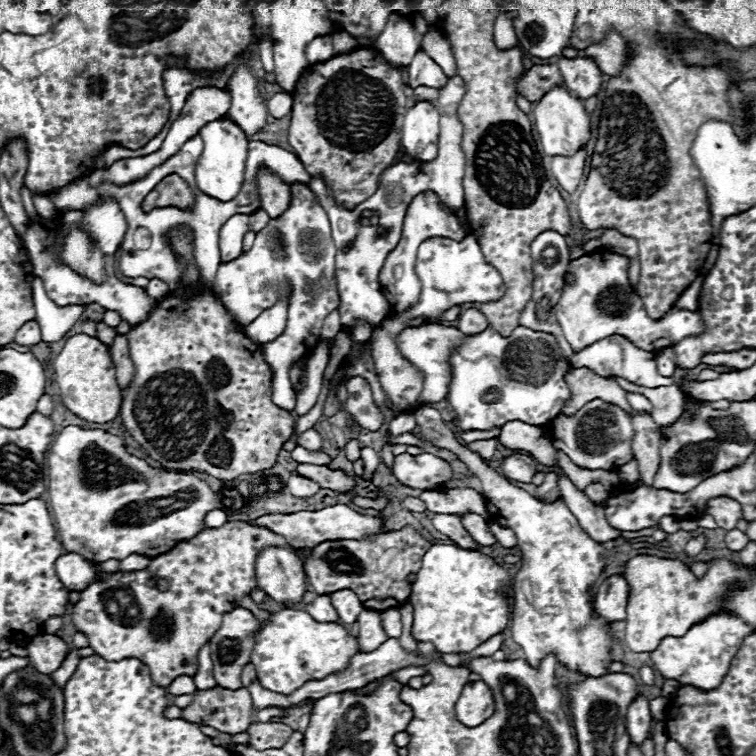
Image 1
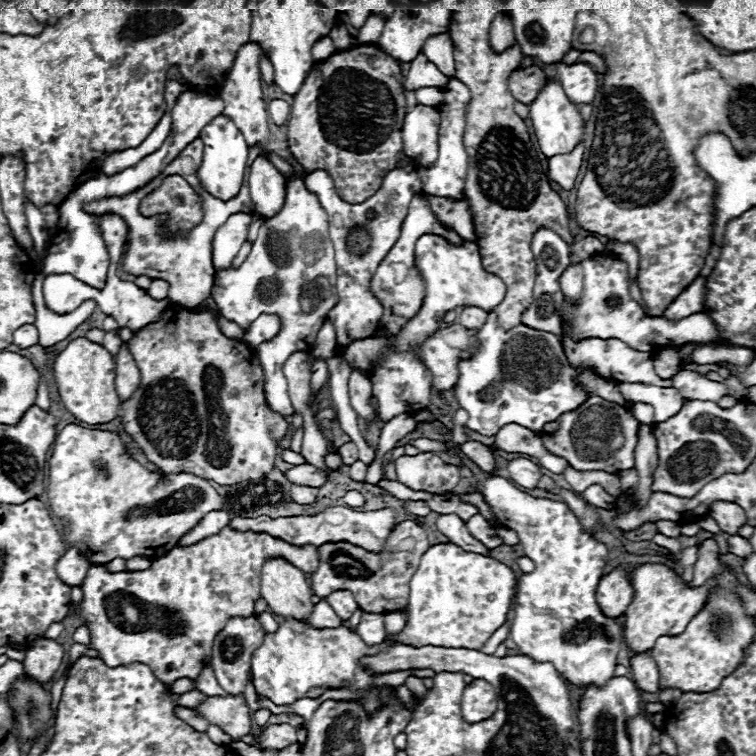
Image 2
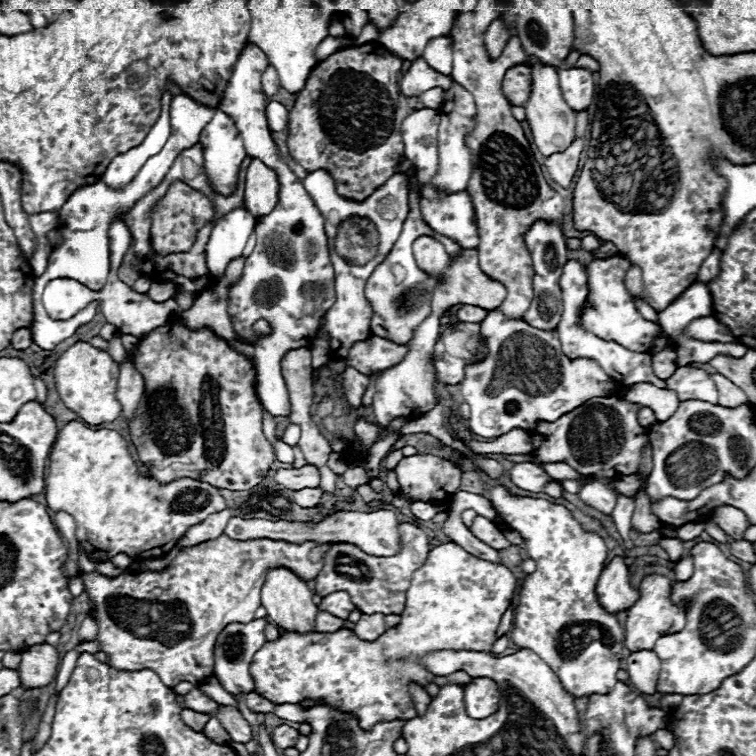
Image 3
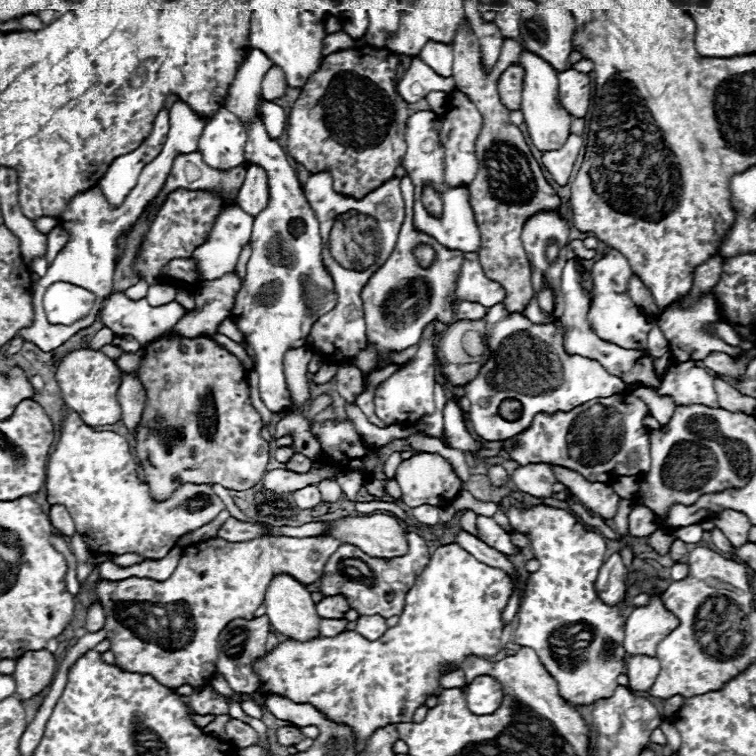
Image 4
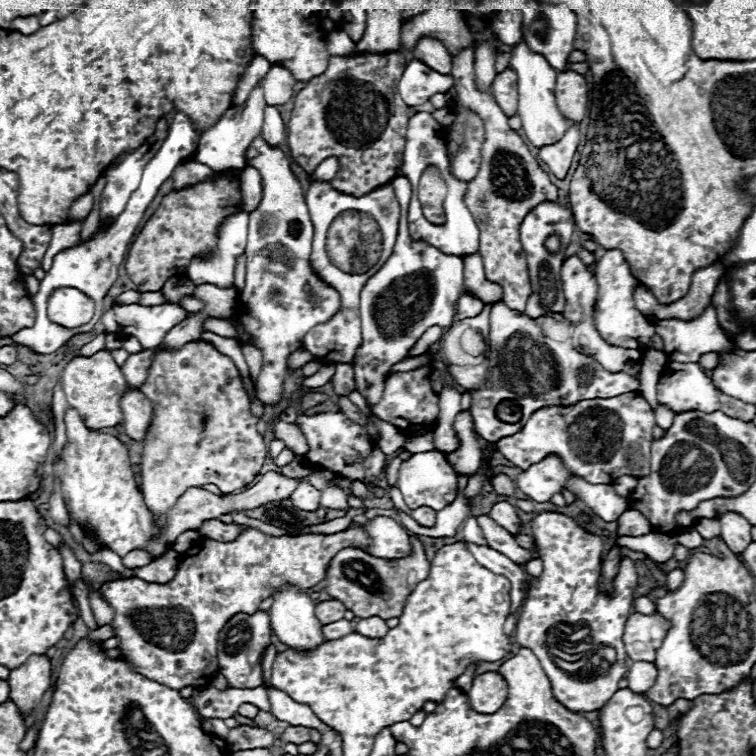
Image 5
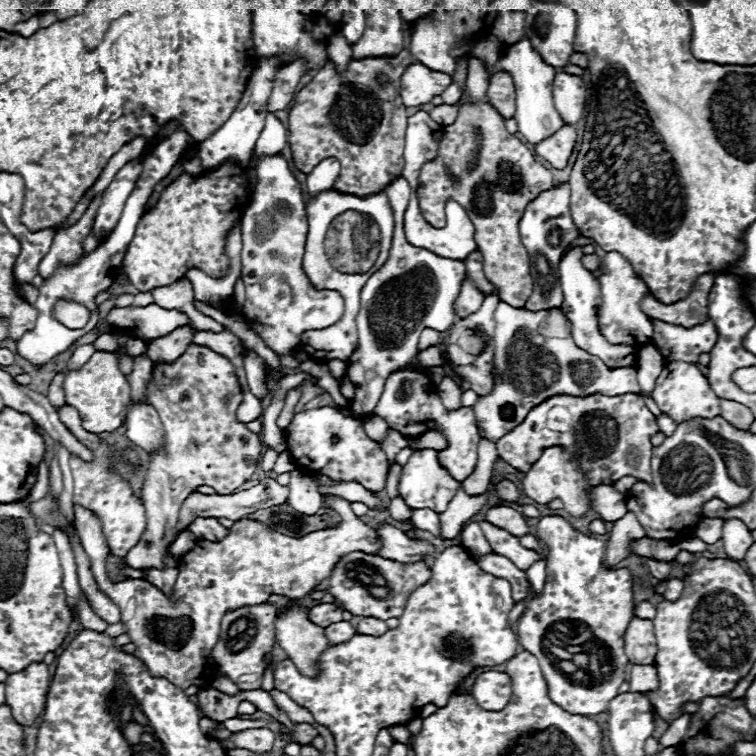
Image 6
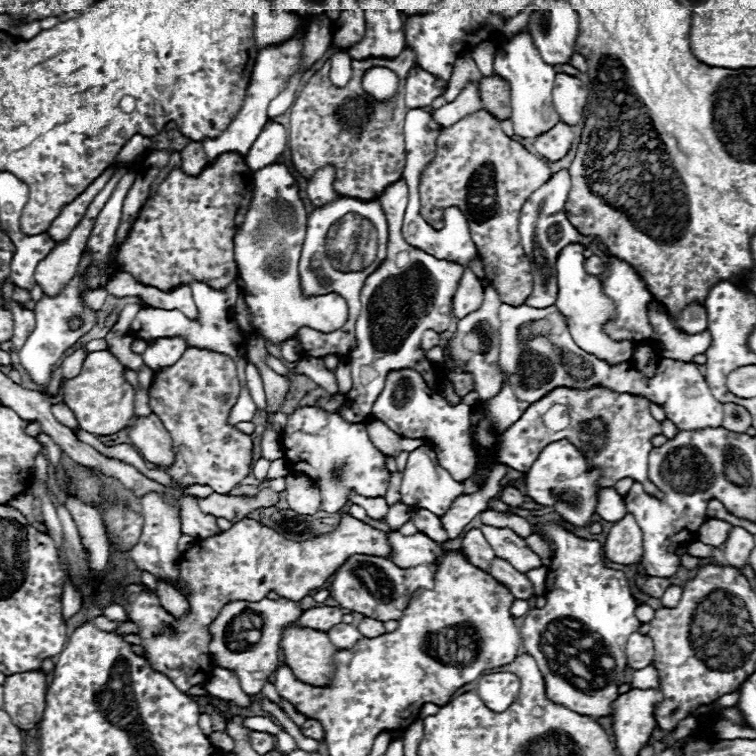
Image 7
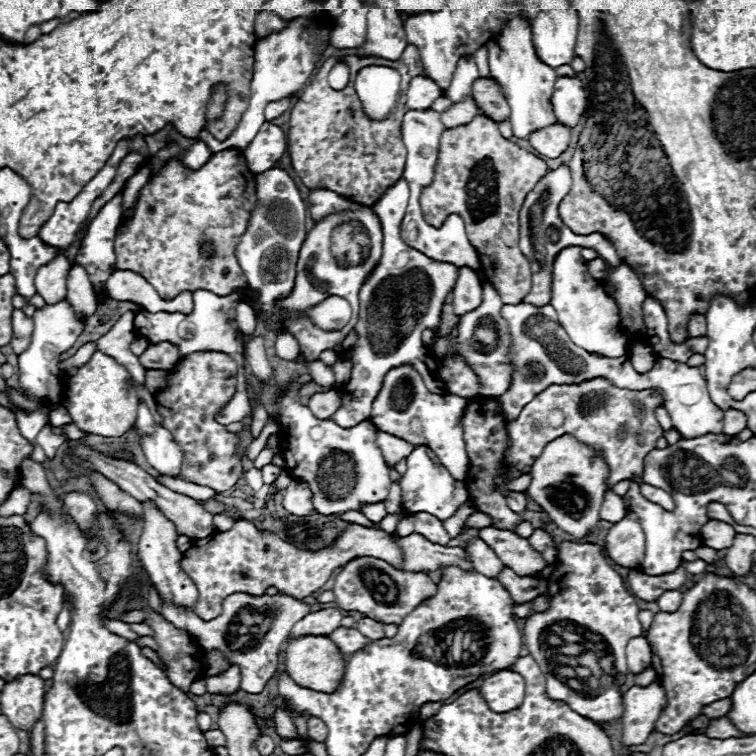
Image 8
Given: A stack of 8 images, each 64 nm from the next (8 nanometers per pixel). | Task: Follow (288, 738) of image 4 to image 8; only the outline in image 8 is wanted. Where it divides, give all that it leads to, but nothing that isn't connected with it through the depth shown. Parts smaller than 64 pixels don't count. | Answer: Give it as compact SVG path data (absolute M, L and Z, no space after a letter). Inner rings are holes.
M308 718L308 736L316 742L326 742L328 728L320 718Z

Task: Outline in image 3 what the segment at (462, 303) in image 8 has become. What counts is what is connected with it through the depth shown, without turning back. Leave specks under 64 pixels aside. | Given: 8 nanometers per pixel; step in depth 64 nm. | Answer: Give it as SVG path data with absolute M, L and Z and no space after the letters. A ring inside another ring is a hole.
M462 304L456 312L456 318L460 322L482 322L486 318L486 310L480 306L470 306L470 304Z

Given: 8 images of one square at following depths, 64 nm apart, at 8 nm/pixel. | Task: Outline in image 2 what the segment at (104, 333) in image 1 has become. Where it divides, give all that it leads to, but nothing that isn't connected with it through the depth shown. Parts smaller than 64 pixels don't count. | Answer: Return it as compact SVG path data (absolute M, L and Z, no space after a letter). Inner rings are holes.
M106 332L106 334L104 334L104 348L106 348L112 356L116 356L116 354L120 352L120 344L122 344L122 340L118 338L116 332Z

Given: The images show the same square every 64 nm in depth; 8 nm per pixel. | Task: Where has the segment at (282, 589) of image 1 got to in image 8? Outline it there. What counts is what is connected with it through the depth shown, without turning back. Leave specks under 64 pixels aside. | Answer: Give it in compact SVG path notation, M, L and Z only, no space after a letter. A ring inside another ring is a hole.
M302 636L298 640L288 642L286 648L286 672L302 688L314 688L316 692L334 692L338 690L342 676L346 674L344 654L338 646L326 636Z

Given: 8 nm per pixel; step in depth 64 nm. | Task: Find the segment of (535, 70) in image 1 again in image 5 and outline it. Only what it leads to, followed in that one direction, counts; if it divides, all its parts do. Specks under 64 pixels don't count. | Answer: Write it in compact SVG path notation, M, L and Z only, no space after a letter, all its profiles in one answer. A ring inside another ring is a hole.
M504 70L496 74L492 82L492 96L496 104L506 112L506 116L514 116L518 110L518 78L514 70Z

